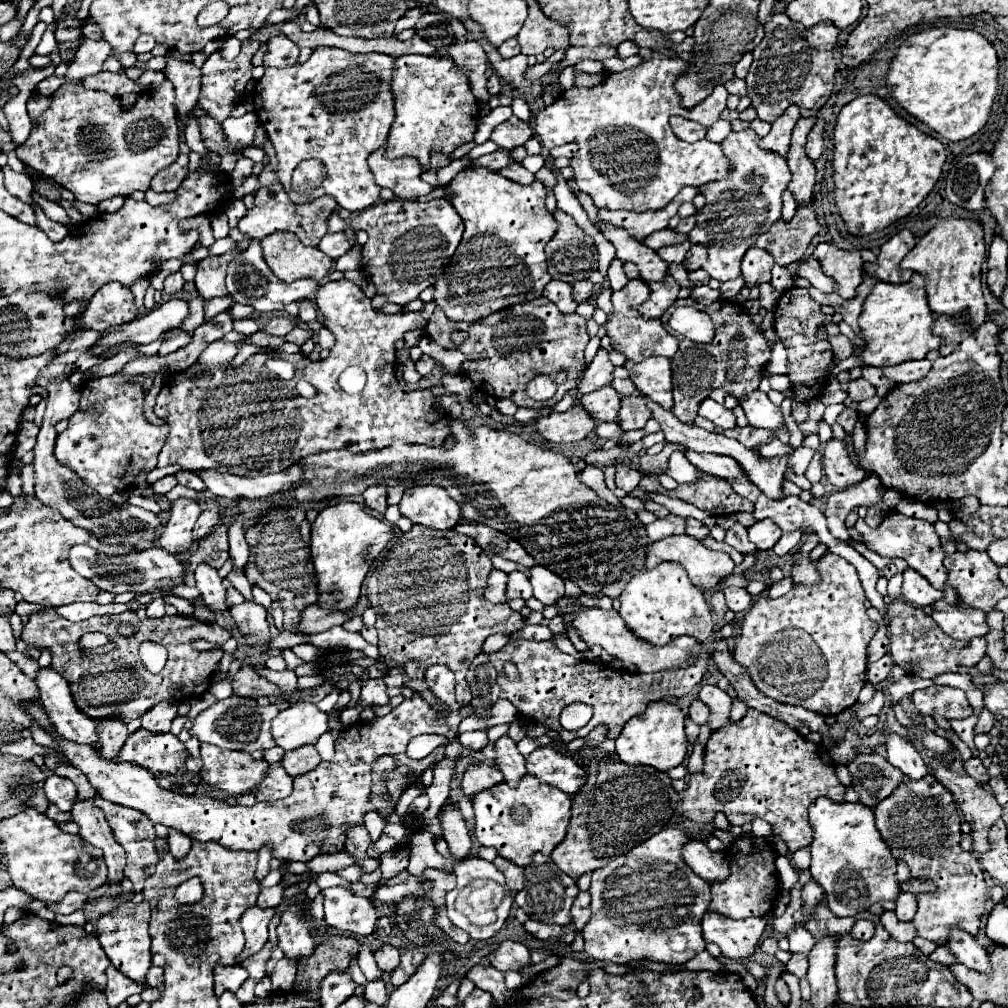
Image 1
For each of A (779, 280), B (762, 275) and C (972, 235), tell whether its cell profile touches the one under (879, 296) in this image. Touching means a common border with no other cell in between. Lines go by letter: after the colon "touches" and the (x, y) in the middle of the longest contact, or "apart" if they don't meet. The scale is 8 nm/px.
A: apart
B: apart
C: touches (926, 293)

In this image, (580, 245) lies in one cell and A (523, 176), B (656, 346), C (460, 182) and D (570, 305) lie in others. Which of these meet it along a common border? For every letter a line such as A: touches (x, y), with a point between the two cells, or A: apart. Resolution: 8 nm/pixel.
A: apart
B: apart
C: touches (547, 243)
D: touches (562, 281)

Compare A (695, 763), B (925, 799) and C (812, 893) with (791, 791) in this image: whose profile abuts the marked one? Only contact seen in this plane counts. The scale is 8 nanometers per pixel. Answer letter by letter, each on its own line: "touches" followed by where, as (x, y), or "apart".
A: touches (703, 763)
B: apart
C: apart

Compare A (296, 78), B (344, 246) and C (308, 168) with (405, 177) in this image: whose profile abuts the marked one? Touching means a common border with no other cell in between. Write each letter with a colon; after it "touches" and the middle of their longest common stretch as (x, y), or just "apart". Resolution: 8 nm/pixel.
A: touches (370, 168)
B: apart
C: apart

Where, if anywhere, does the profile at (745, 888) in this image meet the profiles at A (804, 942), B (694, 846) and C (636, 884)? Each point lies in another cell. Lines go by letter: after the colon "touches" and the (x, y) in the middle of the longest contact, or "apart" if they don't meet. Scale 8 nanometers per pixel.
A: apart
B: touches (729, 870)
C: touches (710, 895)

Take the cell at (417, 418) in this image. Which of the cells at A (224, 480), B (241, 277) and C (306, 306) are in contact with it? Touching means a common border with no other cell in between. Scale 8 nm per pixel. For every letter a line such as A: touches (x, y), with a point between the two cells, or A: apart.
A: touches (271, 473)
B: touches (317, 290)
C: touches (317, 308)

